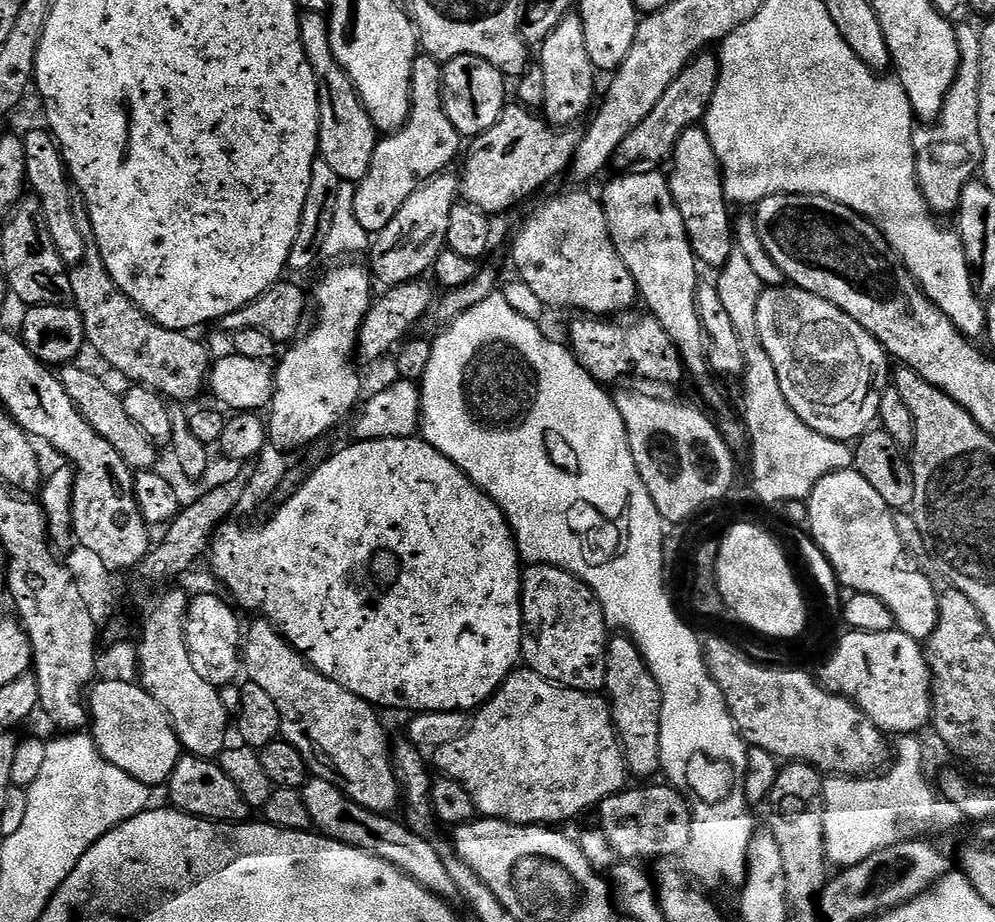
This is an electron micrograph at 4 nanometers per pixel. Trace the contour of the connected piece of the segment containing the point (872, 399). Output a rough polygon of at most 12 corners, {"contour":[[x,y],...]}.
{"contour":[[765,287],[758,335],[810,429],[877,423],[890,357],[850,314]]}

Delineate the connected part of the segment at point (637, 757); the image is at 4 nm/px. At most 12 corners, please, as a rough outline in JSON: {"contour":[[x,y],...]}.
{"contour":[[627,634],[602,692],[633,777],[659,773],[662,694]]}

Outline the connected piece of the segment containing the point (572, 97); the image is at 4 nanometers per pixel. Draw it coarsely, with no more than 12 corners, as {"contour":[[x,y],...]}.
{"contour":[[579,15],[539,45],[544,119],[575,125],[593,107],[598,70]]}

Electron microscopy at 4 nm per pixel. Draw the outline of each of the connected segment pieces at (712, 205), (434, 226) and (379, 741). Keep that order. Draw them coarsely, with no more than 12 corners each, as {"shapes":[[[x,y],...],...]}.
{"shapes":[[[703,127],[678,138],[670,194],[696,259],[734,247],[724,173]],[[460,177],[430,178],[370,244],[393,288],[427,277],[461,199]],[[267,620],[242,668],[280,736],[358,806],[401,794],[381,713],[330,682]]]}

